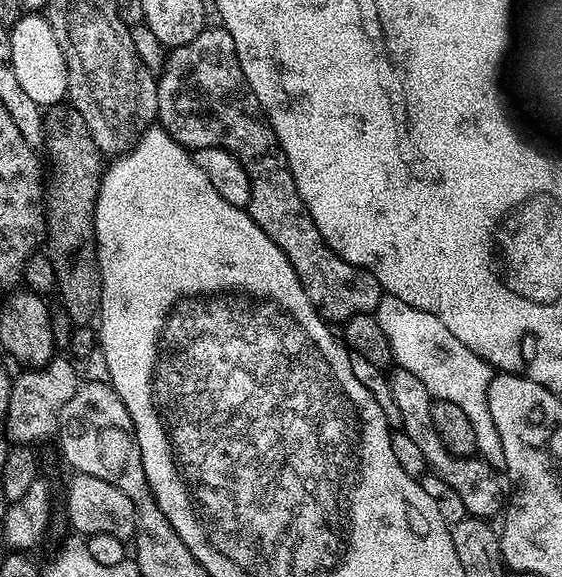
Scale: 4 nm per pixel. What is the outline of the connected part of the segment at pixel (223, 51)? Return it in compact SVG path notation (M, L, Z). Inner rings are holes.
M222 27L204 28L194 39L184 45L176 45L168 52L167 61L157 73L157 107L159 108L158 124L177 143L181 143L192 151L205 147L227 149L245 167L251 184L251 198L246 211L285 251L285 259L293 263L293 271L297 271L297 279L301 279L301 287L305 287L305 295L315 305L323 320L328 323L342 323L353 315L362 313L374 314L379 301L384 297L383 288L368 269L360 269L357 265L350 265L343 257L327 246L321 231L311 222L309 211L297 191L297 183L291 174L289 163L285 159L285 151L281 151L281 143L273 131L273 127L263 114L255 92L249 87L247 76L243 73L243 64L237 59L237 51L233 43L230 29Z

